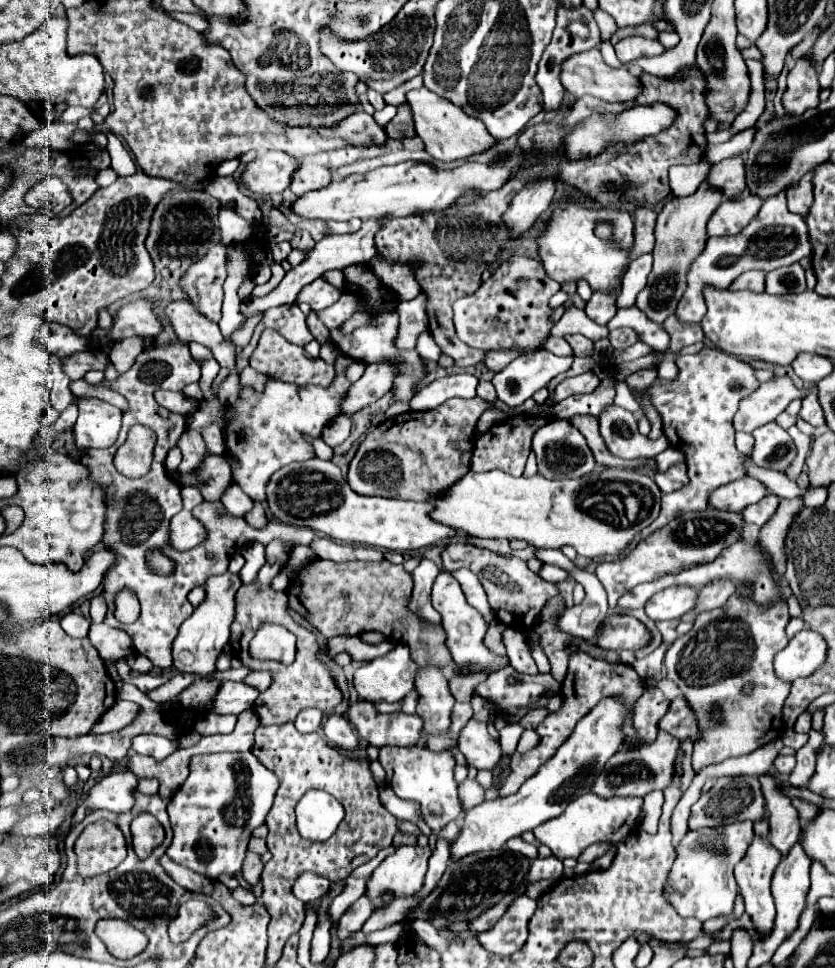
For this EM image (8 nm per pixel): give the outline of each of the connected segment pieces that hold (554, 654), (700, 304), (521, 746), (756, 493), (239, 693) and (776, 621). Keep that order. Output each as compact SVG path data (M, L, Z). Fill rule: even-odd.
M556 596L554 600L550 600L550 604L546 604L538 622L534 624L534 630L538 630L538 634L540 634L540 646L544 648L546 656L552 664L550 674L554 676L554 680L558 680L558 682L564 680L566 670L568 670L570 652L582 650L582 652L588 652L590 656L598 656L600 660L620 660L618 652L614 652L614 650L604 650L594 642L586 642L582 638L566 636L564 632L558 632L554 628L554 620L562 614L562 608L564 608L564 600L562 600L562 596Z
M780 192L778 196L772 196L766 200L756 214L756 218L738 234L734 236L720 236L720 238L708 238L704 252L690 264L690 270L686 274L688 286L682 294L682 300L676 308L676 318L680 324L700 324L700 320L706 314L706 302L704 302L704 286L712 288L728 288L740 274L748 270L764 270L772 272L782 266L790 266L798 262L800 258L810 256L810 240L806 236L806 222L802 216L792 214L786 208L786 194Z
M524 730L524 734L520 736L520 742L518 742L518 752L526 752L526 750L534 748L534 744L538 744L538 734L534 730Z
M754 478L734 480L710 494L710 506L722 508L728 512L742 512L746 506L760 502L766 496L766 486Z
M224 682L220 684L216 696L210 702L210 710L216 714L240 714L254 706L258 690L244 682Z
M742 584L738 588L738 592L734 592L724 608L714 608L708 612L700 612L696 616L696 622L692 626L692 630L684 636L680 636L672 648L666 652L666 668L668 668L668 676L672 682L676 682L676 686L682 690L682 694L686 696L686 700L690 700L690 704L694 704L694 712L698 712L698 716L702 716L702 728L710 728L710 732L706 732L706 736L702 736L702 740L698 744L694 744L694 752L692 752L692 768L694 772L700 772L704 766L708 764L718 764L726 758L732 756L744 756L754 752L756 748L776 740L780 736L780 728L782 728L782 704L786 700L786 696L790 694L790 684L786 684L784 680L778 680L776 672L774 672L774 656L788 646L788 636L784 632L790 614L788 614L788 606L778 600L776 604L770 606L760 606L756 604L752 598L752 590L750 584ZM746 682L754 682L754 692L750 696L742 696L742 684ZM718 702L718 706L722 708L722 722L718 724L710 724L710 704Z

